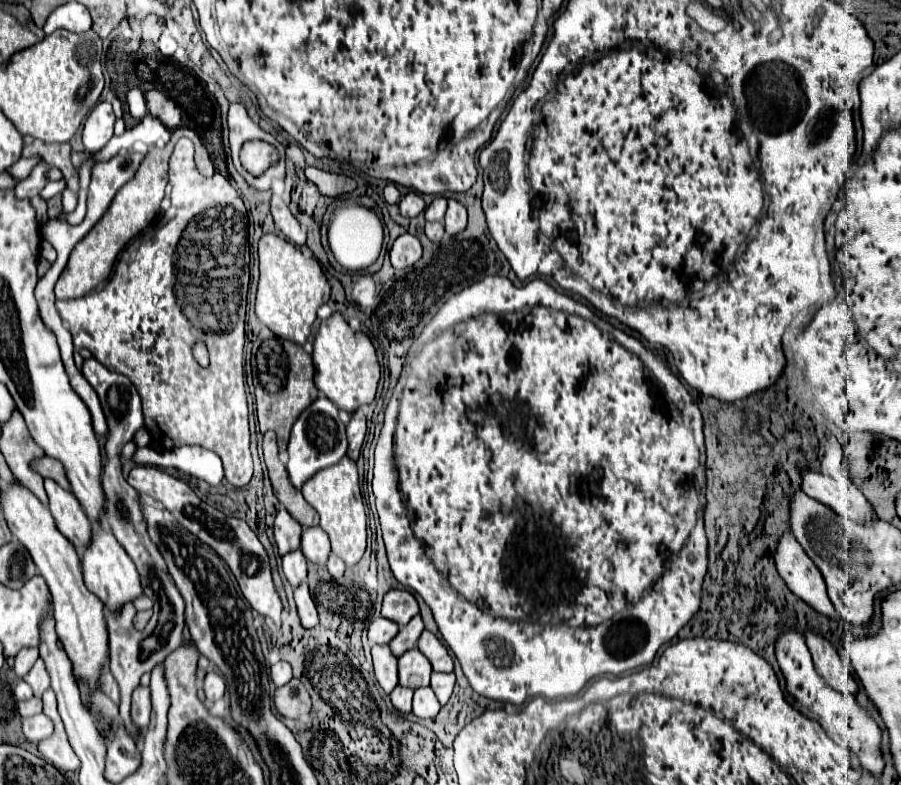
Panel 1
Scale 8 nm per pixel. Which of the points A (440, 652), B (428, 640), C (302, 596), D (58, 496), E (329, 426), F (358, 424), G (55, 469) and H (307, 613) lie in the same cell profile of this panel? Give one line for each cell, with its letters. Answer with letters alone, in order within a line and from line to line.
A B
C H
D
E
F
G

